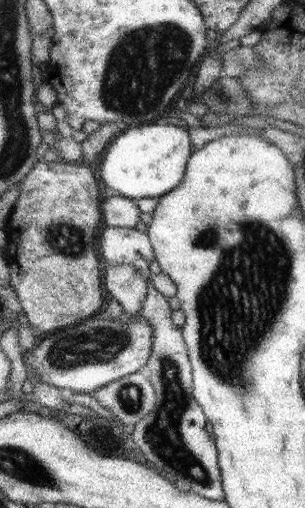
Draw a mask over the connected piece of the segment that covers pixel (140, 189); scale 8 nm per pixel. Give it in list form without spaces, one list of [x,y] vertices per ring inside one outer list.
[[[153,123],[133,127],[107,145],[99,163],[99,177],[103,185],[127,199],[159,198],[179,185],[192,150],[187,130],[179,126]]]

